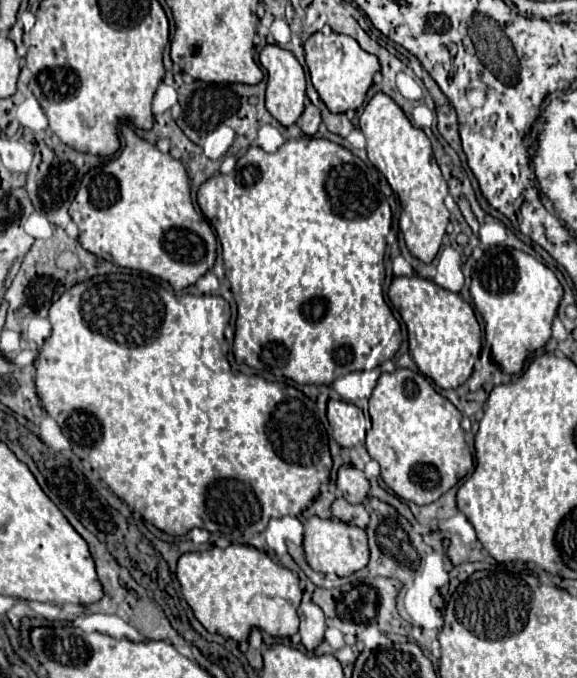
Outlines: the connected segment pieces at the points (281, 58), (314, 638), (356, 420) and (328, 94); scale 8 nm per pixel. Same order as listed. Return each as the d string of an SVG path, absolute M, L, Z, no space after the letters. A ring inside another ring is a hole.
M266 45L260 53L260 63L268 71L266 109L284 127L294 125L298 121L298 117L302 115L304 99L306 99L306 77L304 77L302 65L298 63L298 59L288 49L282 49L278 45Z
M308 601L298 607L300 615L300 635L302 635L302 645L308 651L314 651L322 641L324 641L324 631L326 631L326 621L322 609Z
M330 399L327 404L327 419L331 435L340 447L354 447L365 442L366 433L371 428L371 420L363 412L344 401Z
M314 33L306 43L306 65L310 79L320 99L332 113L346 113L348 109L360 109L364 105L366 93L372 85L374 75L380 71L378 57L366 53L352 37L340 33Z

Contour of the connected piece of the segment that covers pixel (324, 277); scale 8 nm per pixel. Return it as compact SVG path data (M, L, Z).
M306 137L286 141L276 153L266 153L260 147L252 145L242 157L238 157L234 169L236 171L230 171L228 175L218 173L212 179L208 179L198 189L196 201L204 217L214 227L222 245L226 279L230 281L232 295L238 308L233 342L233 353L238 363L246 363L258 371L266 369L276 377L286 377L302 385L332 385L332 381L342 375L348 375L352 371L374 369L382 361L392 359L400 349L400 341L402 341L400 323L392 315L382 293L384 249L386 249L386 235L391 231L392 211L384 193L378 187L378 179L372 177L368 165L360 161L356 155L352 155L348 149L328 139Z

